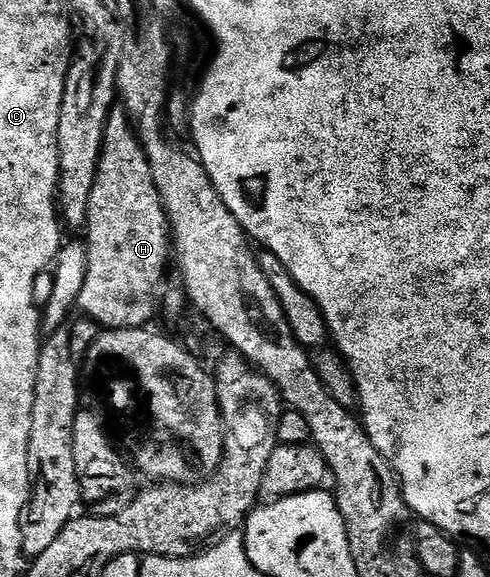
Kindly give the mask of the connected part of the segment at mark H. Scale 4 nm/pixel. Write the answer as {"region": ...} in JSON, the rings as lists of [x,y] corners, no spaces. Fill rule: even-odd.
{"region":[[[114,108],[109,114],[109,119],[103,132],[103,144],[101,145],[101,159],[97,162],[97,175],[95,176],[95,188],[91,188],[91,204],[87,204],[87,280],[83,284],[83,292],[79,292],[76,309],[82,310],[84,317],[98,326],[108,329],[139,329],[148,327],[152,318],[159,314],[159,299],[162,297],[161,281],[165,278],[165,265],[171,262],[171,231],[169,217],[165,214],[165,207],[161,204],[159,188],[155,188],[155,180],[151,176],[151,164],[147,164],[147,156],[143,144],[137,139],[137,133],[133,130],[133,122],[129,113],[123,108]]]}

